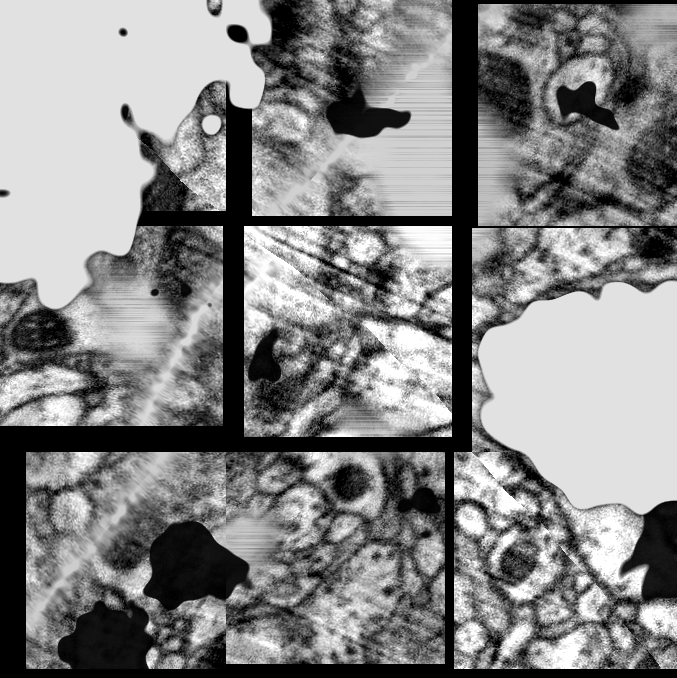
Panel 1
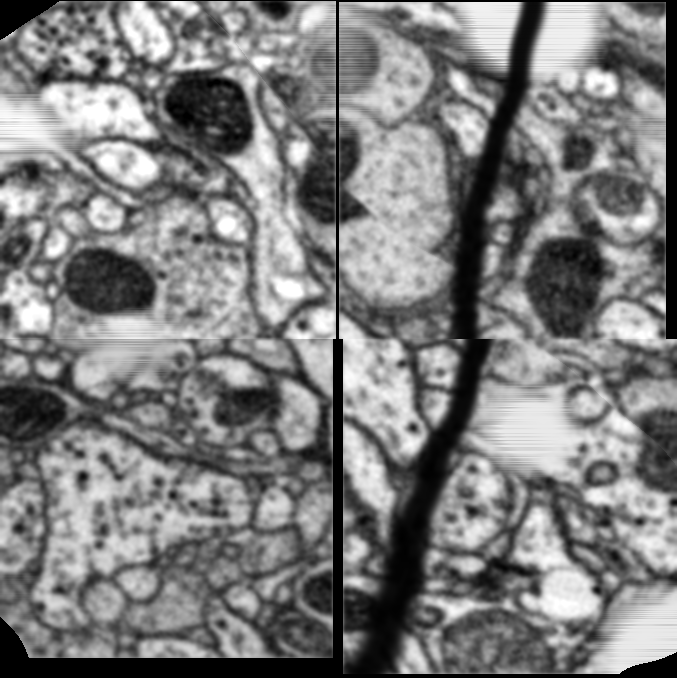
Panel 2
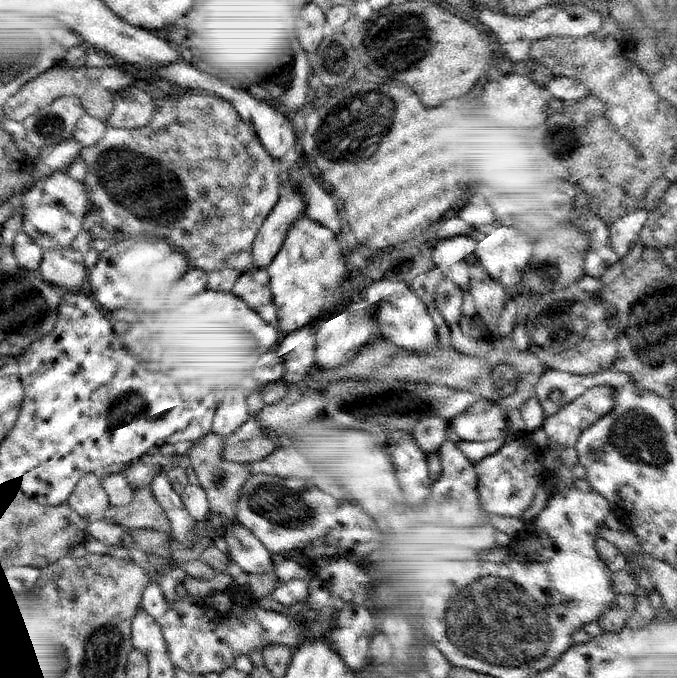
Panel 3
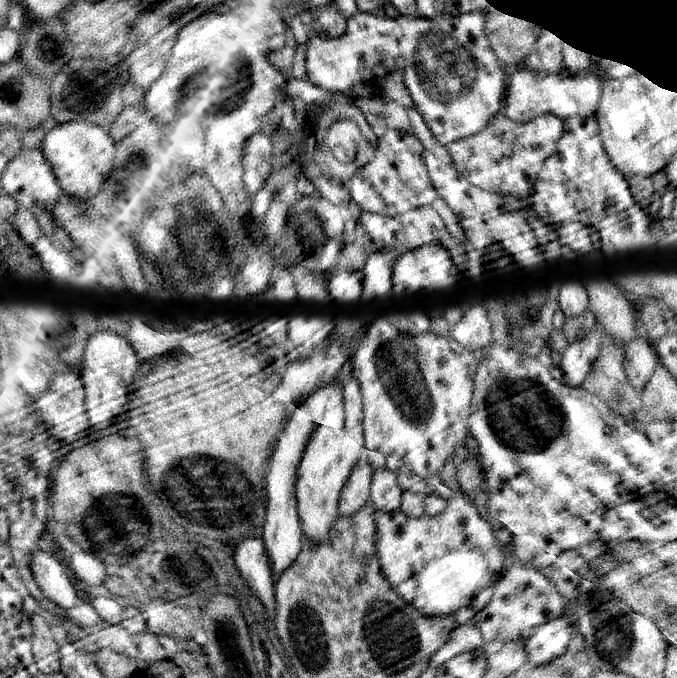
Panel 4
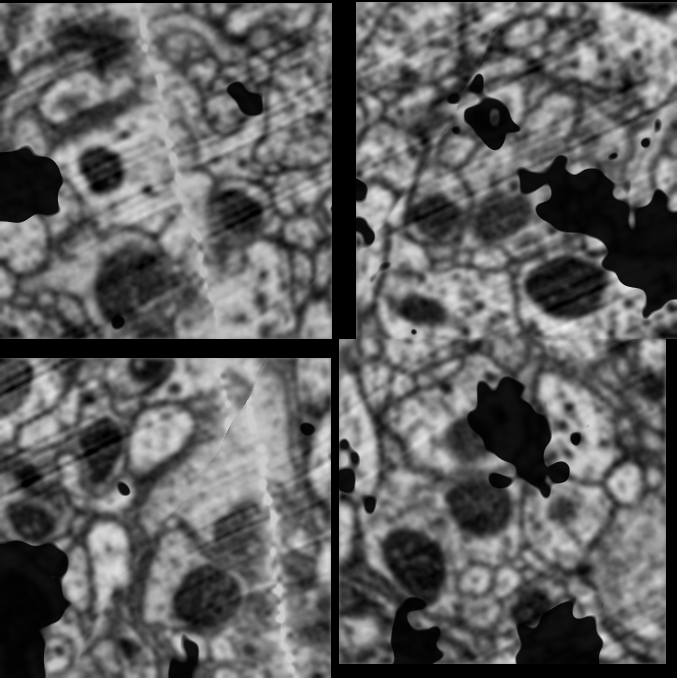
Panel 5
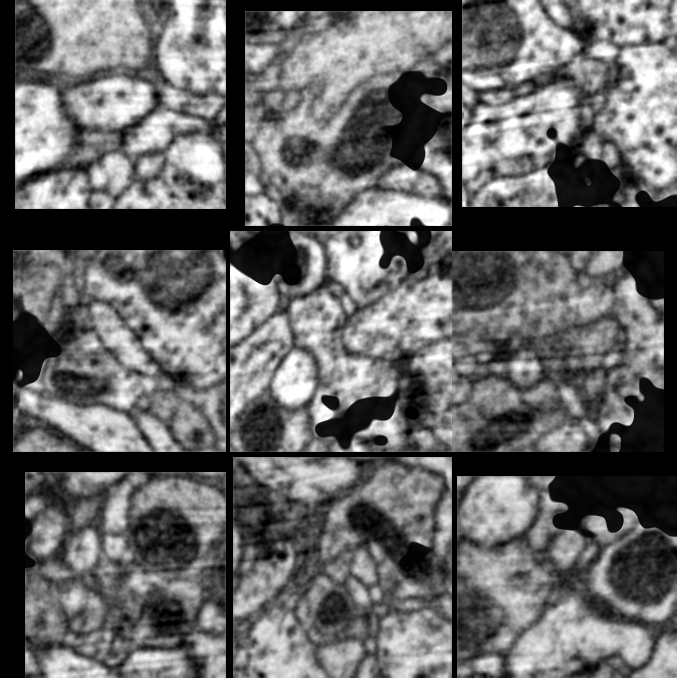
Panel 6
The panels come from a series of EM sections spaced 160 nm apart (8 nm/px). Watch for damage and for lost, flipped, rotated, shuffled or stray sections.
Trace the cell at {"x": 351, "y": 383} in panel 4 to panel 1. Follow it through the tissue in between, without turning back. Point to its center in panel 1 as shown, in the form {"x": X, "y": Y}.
{"x": 276, "y": 478}

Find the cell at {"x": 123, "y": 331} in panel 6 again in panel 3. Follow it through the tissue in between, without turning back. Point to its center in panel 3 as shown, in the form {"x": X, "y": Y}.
{"x": 622, "y": 232}

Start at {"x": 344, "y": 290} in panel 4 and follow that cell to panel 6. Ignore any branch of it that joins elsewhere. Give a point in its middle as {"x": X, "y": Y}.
{"x": 205, "y": 105}

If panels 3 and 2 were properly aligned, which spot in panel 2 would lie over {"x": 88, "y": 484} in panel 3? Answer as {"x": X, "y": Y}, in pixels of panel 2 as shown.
{"x": 105, "y": 595}

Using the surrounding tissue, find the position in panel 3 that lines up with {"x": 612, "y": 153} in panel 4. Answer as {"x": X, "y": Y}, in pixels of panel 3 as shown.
{"x": 321, "y": 672}

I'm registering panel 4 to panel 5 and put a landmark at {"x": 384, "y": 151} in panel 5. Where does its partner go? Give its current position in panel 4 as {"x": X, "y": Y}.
{"x": 444, "y": 240}

